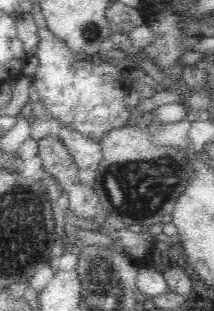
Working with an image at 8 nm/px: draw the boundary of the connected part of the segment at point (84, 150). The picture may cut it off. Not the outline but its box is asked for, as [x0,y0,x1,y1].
[59,126,102,187]

